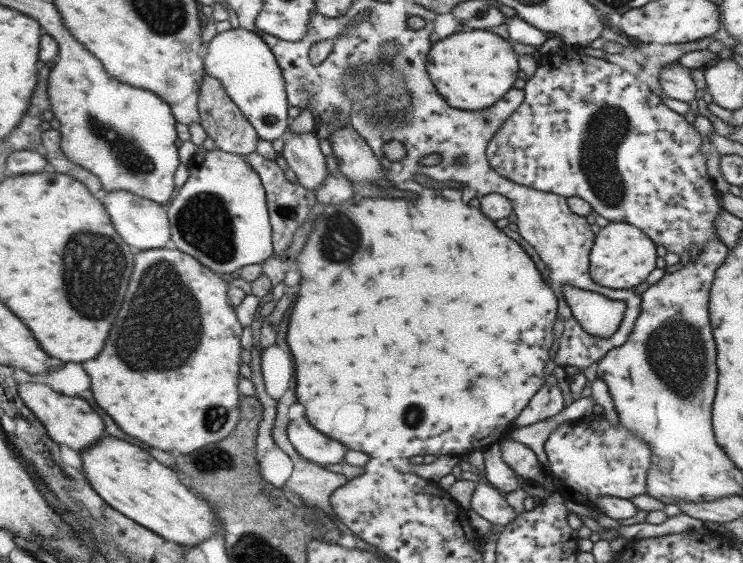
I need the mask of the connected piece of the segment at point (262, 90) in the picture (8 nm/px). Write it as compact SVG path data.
M242 27L223 31L208 43L203 61L205 72L220 80L227 96L255 127L260 139L273 141L289 130L286 81L274 53L260 35Z

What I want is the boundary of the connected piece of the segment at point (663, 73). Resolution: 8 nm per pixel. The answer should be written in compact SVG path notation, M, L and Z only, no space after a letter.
M679 61L664 65L660 70L658 84L664 89L667 97L688 103L699 97L694 85L690 68L682 66Z

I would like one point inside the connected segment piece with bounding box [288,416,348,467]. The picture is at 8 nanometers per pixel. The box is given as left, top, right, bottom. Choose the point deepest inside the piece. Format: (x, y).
(314, 446)

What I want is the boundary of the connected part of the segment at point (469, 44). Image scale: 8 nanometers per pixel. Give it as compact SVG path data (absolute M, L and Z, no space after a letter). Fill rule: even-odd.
M487 29L453 33L436 42L427 56L432 64L426 71L434 88L451 108L459 110L483 110L496 105L514 86L520 70L512 41Z

